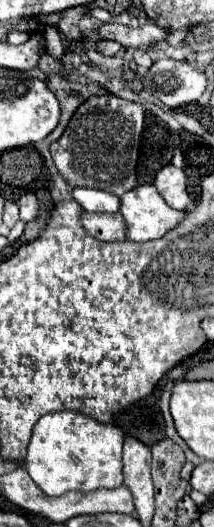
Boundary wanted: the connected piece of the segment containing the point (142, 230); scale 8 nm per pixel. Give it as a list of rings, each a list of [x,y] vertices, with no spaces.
[[[142,184],[142,186],[126,192],[122,196],[120,212],[128,224],[128,240],[132,240],[132,242],[148,242],[148,240],[162,238],[166,232],[176,228],[176,224],[186,218],[186,210],[178,212],[178,210],[170,208],[162,200],[162,196],[158,196],[158,190],[152,184]]]

